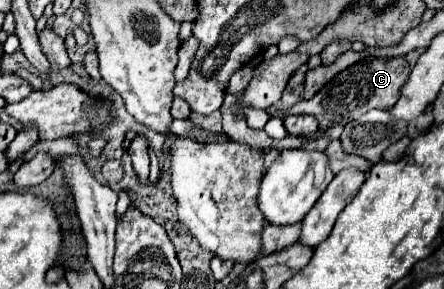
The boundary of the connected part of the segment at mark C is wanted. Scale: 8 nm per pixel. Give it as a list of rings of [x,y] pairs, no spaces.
[[[368,59],[352,65],[350,69],[336,75],[324,89],[320,89],[312,99],[302,99],[292,105],[286,115],[312,115],[318,119],[322,131],[332,125],[344,125],[370,109],[390,109],[402,95],[402,87],[408,81],[410,67],[406,59]]]

